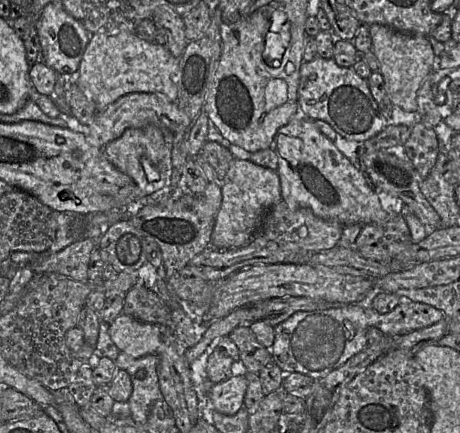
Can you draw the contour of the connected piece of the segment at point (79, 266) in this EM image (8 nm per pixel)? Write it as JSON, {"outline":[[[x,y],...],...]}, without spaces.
{"outline":[[[79,237],[60,252],[43,256],[29,265],[35,274],[59,273],[78,282],[89,282],[90,257],[96,248],[96,240]]]}

